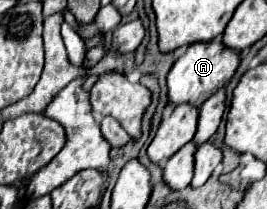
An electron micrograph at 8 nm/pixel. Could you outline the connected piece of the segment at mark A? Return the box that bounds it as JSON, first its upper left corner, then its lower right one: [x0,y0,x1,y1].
[168,37,238,107]

